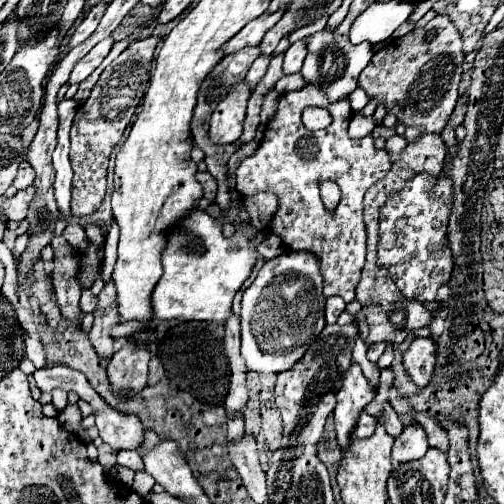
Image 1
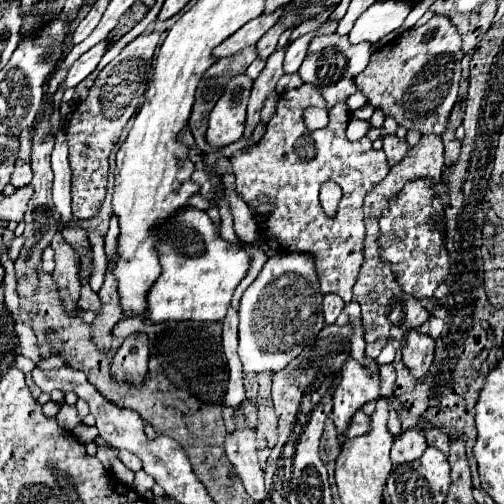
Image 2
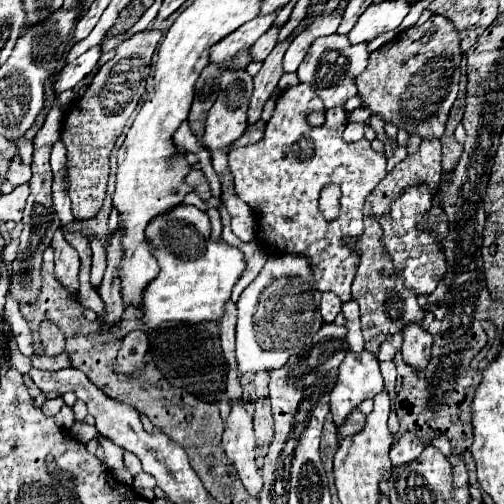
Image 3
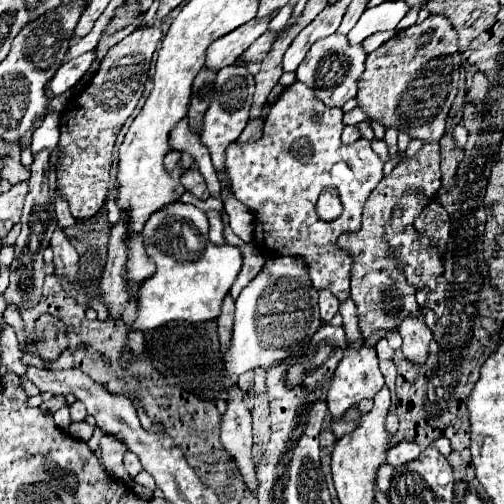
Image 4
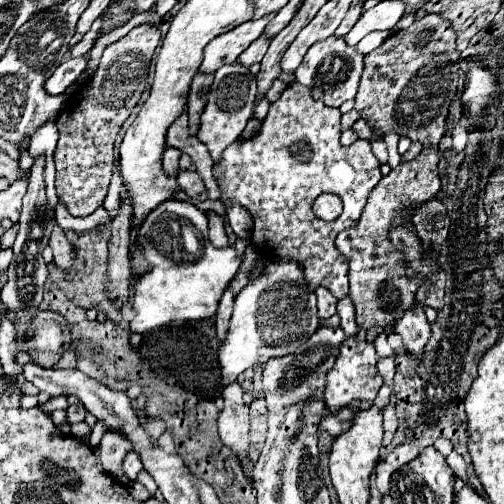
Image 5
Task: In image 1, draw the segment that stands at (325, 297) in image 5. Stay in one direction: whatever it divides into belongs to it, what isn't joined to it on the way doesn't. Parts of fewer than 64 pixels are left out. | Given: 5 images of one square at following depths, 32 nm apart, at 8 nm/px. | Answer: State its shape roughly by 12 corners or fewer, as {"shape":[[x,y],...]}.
{"shape":[[340,296],[326,298],[326,322],[336,324],[344,310]]}

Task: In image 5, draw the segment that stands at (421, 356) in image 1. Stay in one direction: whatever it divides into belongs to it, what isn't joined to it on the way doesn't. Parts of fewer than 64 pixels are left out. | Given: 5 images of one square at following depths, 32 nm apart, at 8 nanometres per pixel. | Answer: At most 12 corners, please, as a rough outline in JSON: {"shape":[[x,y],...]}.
{"shape":[[424,306],[404,312],[394,332],[406,352],[420,356],[430,338]]}

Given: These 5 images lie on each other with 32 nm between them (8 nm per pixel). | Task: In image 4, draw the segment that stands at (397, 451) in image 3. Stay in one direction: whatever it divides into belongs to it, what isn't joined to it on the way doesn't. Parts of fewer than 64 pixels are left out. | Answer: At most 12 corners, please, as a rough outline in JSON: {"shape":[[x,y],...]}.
{"shape":[[400,442],[388,450],[388,464],[398,466],[418,458],[422,448]]}

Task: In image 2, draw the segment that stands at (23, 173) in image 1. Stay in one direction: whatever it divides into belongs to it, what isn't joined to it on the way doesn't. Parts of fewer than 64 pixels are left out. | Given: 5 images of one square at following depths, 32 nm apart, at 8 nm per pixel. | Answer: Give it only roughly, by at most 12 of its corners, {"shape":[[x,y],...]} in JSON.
{"shape":[[16,160],[10,184],[14,188],[30,184],[30,164]]}

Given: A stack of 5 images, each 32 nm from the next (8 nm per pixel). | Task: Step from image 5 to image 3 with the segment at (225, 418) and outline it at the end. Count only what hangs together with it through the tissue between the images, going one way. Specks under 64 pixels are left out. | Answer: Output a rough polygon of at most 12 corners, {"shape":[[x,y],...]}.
{"shape":[[238,398],[224,422],[222,444],[248,494],[262,478],[254,460],[252,418]]}

